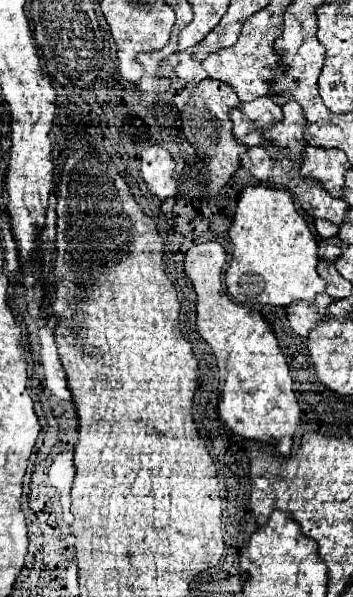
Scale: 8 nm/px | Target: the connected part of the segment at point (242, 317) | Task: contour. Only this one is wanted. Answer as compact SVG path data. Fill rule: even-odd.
M208 241L194 245L186 253L186 275L190 277L198 295L196 303L196 331L214 353L222 375L222 399L218 403L218 415L232 433L276 445L282 455L292 449L294 429L300 421L300 407L292 389L292 377L286 357L280 349L276 333L262 319L260 313L232 303L222 287L222 269L226 263L226 251L220 243Z

